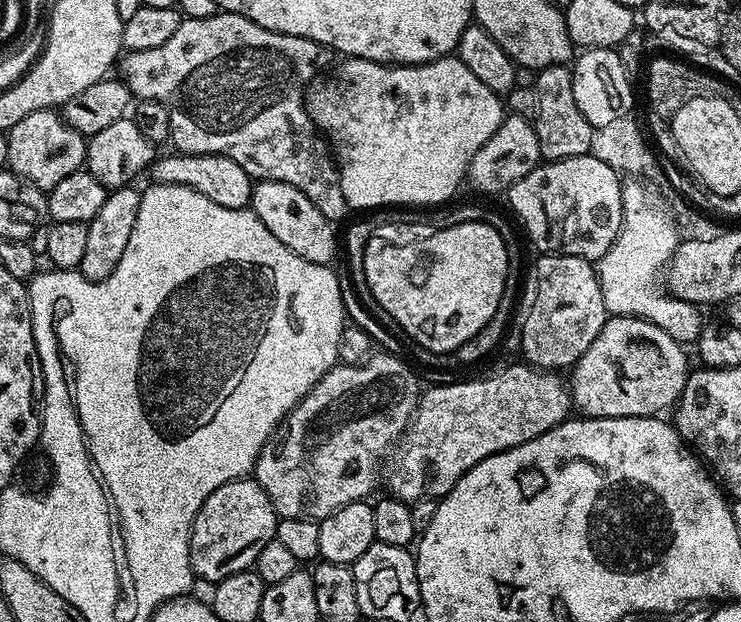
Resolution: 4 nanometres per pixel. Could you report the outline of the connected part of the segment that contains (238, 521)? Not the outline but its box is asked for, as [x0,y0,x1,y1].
[186,479,276,586]

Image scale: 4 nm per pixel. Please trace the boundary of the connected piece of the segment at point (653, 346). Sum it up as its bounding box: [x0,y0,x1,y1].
[570,315,690,418]

